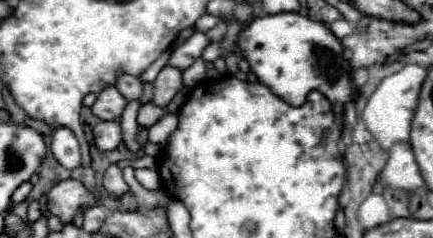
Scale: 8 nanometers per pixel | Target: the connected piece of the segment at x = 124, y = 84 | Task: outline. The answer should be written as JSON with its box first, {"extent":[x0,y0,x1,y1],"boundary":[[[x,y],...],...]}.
{"extent":[115,74,143,100],"boundary":[[[119,74],[117,76],[117,82],[115,82],[117,90],[127,98],[127,100],[137,100],[141,98],[143,94],[143,82],[137,78],[137,76],[131,76],[131,74]]]}

